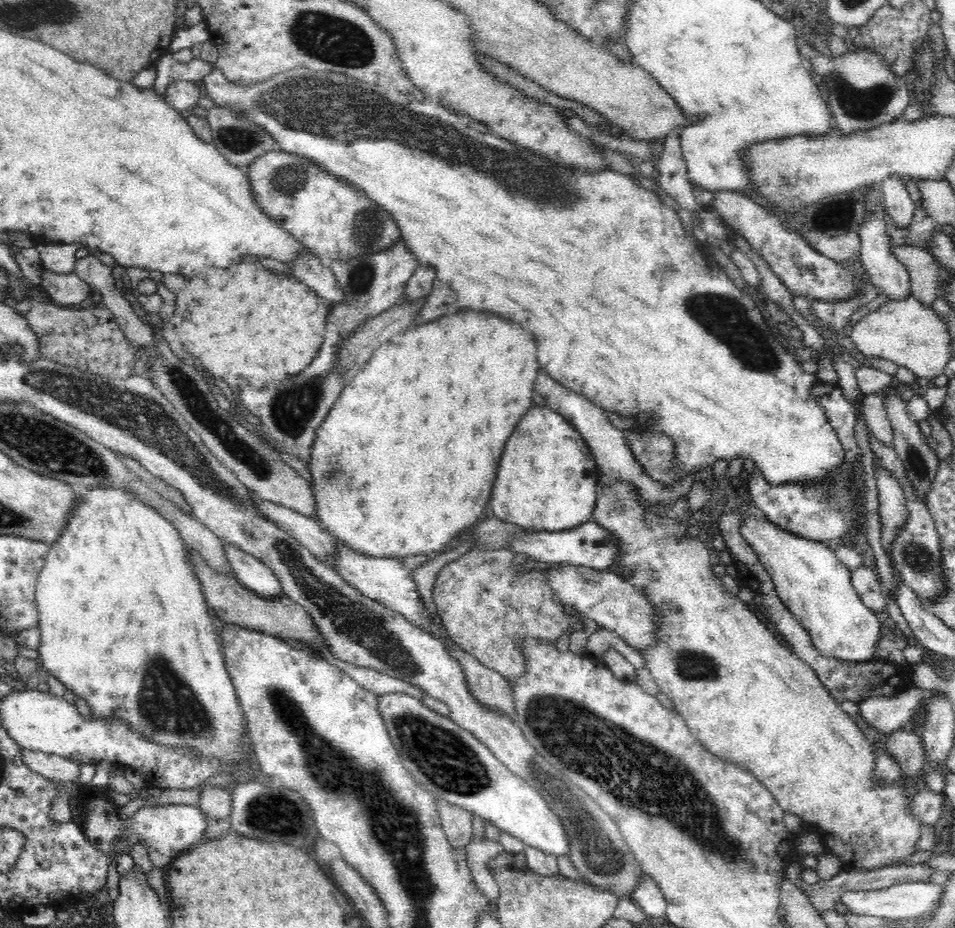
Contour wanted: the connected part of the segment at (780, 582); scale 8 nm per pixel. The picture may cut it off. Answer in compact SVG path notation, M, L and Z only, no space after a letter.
M744 514L741 537L752 547L773 580L786 608L806 628L814 648L826 657L856 663L875 660L881 617L861 600L851 583L851 570L822 541L805 539L778 527L764 514Z

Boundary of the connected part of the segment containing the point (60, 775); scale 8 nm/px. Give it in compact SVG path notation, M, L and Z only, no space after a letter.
M22 750L22 759L28 769L53 781L76 782L80 778L80 763L58 755Z

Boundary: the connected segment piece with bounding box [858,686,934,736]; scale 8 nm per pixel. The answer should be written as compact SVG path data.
M910 686L898 694L867 698L858 704L858 713L862 714L864 722L889 736L898 729L914 729L914 709L933 694L934 691Z

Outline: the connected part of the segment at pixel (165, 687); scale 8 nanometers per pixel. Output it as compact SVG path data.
M96 486L96 488L82 489L75 507L69 512L67 523L61 528L60 536L49 546L45 565L36 582L35 599L41 633L38 663L39 666L46 667L48 674L60 680L66 689L69 688L76 696L85 698L92 714L104 719L106 723L108 719L124 719L132 729L140 731L146 739L154 743L160 743L164 747L166 745L190 747L200 757L220 759L222 771L234 771L234 766L244 761L240 742L242 742L243 730L246 726L245 714L225 665L221 643L217 639L212 621L212 611L206 604L202 583L200 579L196 579L196 573L190 561L190 551L186 549L186 546L174 524L170 523L170 519L162 516L158 509L142 503L139 496L131 494L126 488Z

